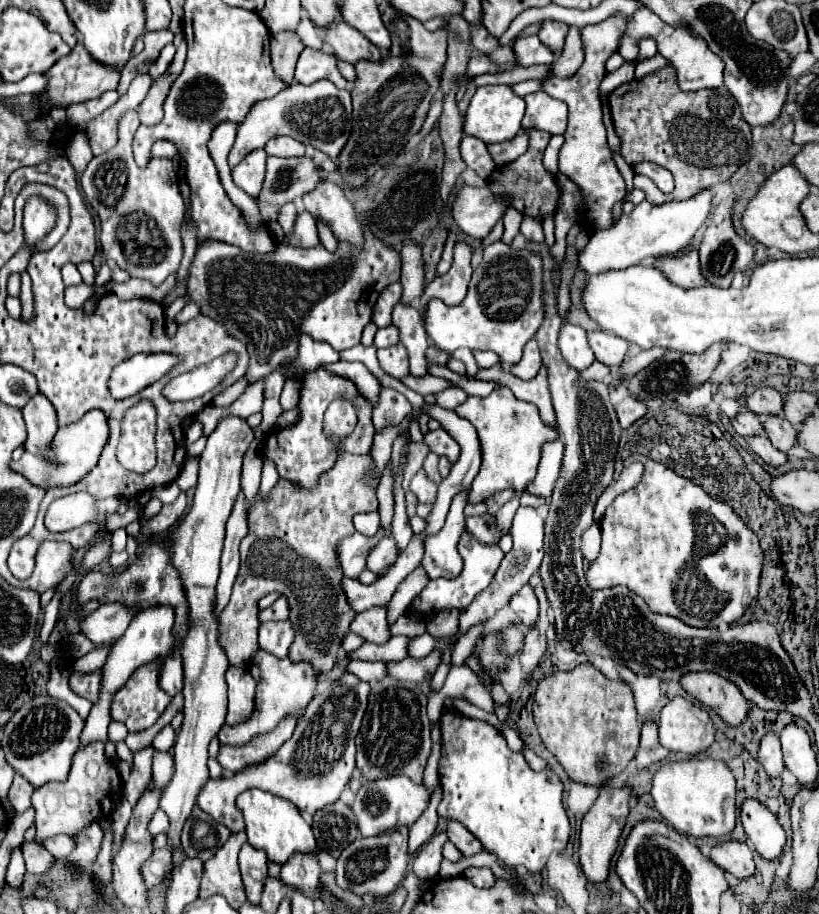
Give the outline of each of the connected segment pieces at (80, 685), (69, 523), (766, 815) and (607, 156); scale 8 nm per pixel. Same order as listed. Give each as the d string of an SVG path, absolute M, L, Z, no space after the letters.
M69 666L69 686L75 694L87 698L89 702L99 702L99 690L101 690L101 670L89 672L89 674L81 674L75 672Z
M87 492L69 494L59 500L55 500L47 511L45 524L51 532L68 531L75 526L81 526L85 522L97 520L101 524L101 530L105 528L105 514L115 512L121 500L117 496L107 500L95 500Z
M745 800L741 806L741 822L749 842L763 858L779 858L785 846L785 830L765 804L759 800Z
M615 12L599 24L581 28L581 42L585 46L583 66L569 78L549 78L541 82L543 92L563 100L569 106L569 126L565 130L565 144L559 152L559 172L579 186L583 196L583 202L577 208L579 222L593 230L615 226L617 220L613 218L613 206L625 196L625 180L607 146L599 100L599 82L605 76L605 60L615 52L615 44L619 44L619 36L623 36L623 20L625 16Z

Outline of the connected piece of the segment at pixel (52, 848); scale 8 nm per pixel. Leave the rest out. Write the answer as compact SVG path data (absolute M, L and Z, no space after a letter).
M55 836L51 840L43 840L43 846L59 860L65 860L69 858L69 854L75 850L77 842L73 836Z

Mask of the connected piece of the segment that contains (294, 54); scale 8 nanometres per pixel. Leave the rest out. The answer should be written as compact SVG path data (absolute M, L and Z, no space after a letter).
M278 32L272 35L270 45L271 64L275 68L275 74L287 84L293 82L295 64L297 64L299 52L303 50L299 36L291 32Z

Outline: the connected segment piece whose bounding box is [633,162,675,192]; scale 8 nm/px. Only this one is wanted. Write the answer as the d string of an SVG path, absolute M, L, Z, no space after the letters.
M641 162L641 164L637 164L633 170L635 170L637 174L649 176L649 178L657 184L657 188L659 188L659 190L663 190L663 192L673 192L673 188L675 188L675 182L673 182L671 172L669 172L669 170L665 170L663 166L659 166L659 164Z

